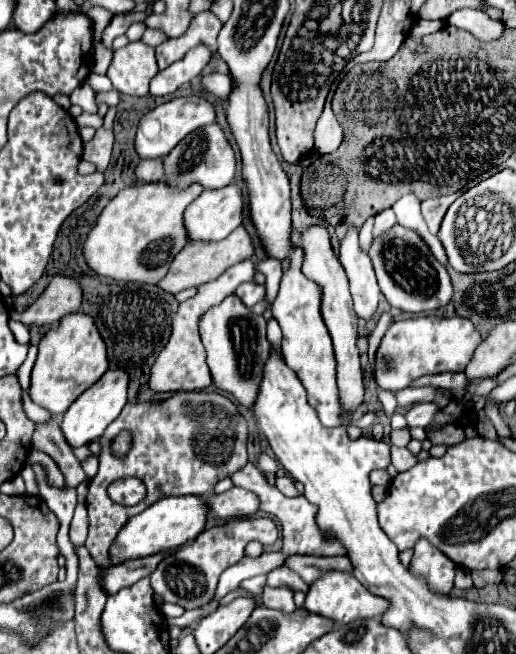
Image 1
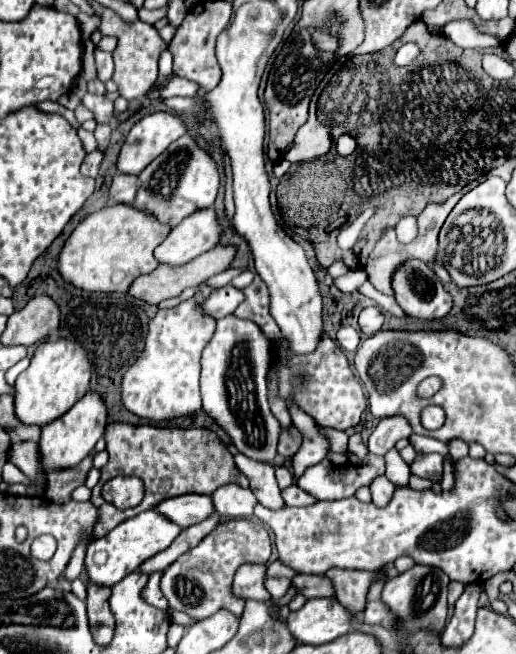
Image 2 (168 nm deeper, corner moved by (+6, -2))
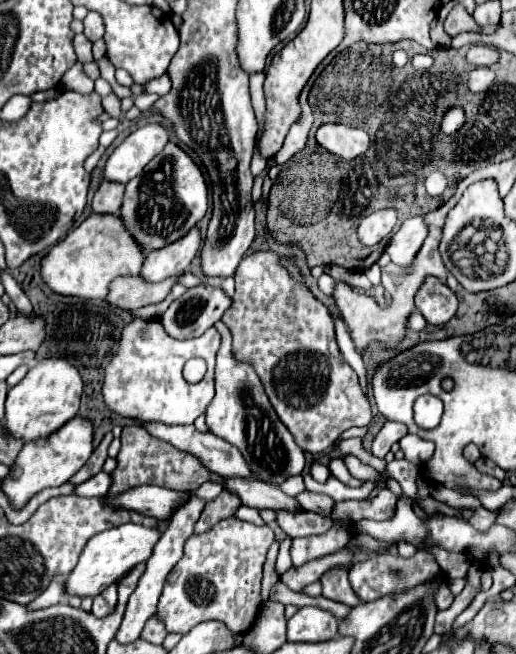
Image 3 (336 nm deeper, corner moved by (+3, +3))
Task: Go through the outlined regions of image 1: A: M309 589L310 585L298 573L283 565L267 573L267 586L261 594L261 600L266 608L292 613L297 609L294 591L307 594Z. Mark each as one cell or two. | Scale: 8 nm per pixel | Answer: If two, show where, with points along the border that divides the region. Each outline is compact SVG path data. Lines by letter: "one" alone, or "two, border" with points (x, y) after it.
A: two, border (267, 585), (289, 587), (293, 591)

